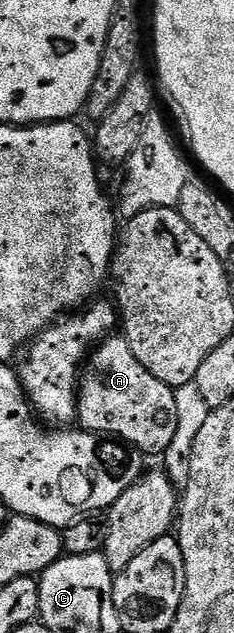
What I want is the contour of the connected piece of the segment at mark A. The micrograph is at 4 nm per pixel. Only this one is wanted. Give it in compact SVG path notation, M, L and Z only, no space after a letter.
M108 337L85 360L79 381L77 423L84 431L114 437L144 456L162 456L177 433L177 401L169 385L157 381L133 357L126 337Z

